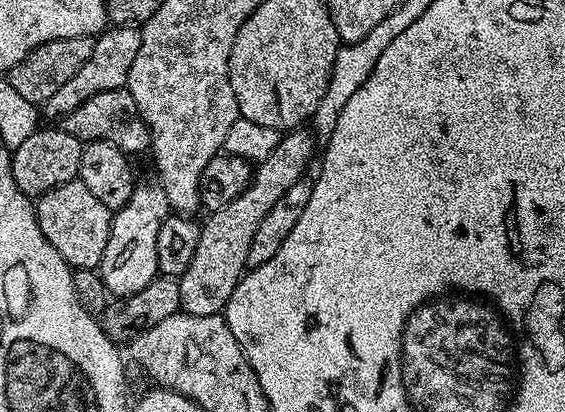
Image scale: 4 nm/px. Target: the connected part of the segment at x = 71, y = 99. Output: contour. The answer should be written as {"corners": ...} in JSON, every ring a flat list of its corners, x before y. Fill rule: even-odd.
{"corners":[[110,26,105,29,95,39,92,46,92,54,88,57,88,62,52,94,45,104,41,105,40,112,43,117,55,116,61,118,68,115,80,102,92,98,92,94,103,92,104,90,116,90,117,88,126,88,128,74,132,70,132,62,136,62,136,53,140,51,140,42,142,41,141,31,134,26]]}

